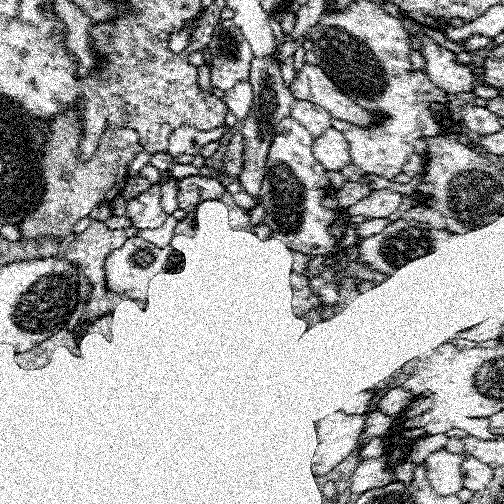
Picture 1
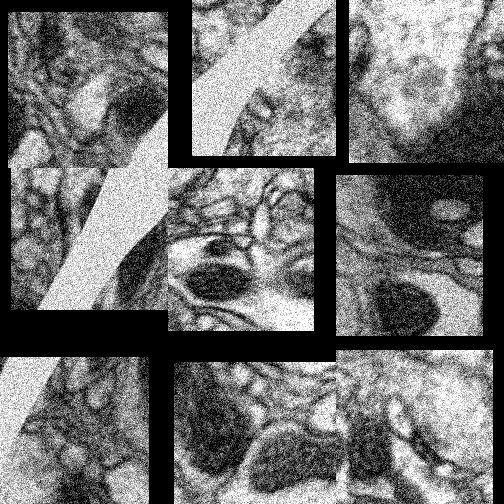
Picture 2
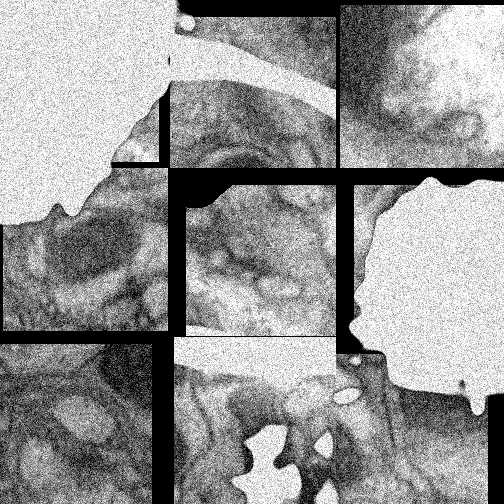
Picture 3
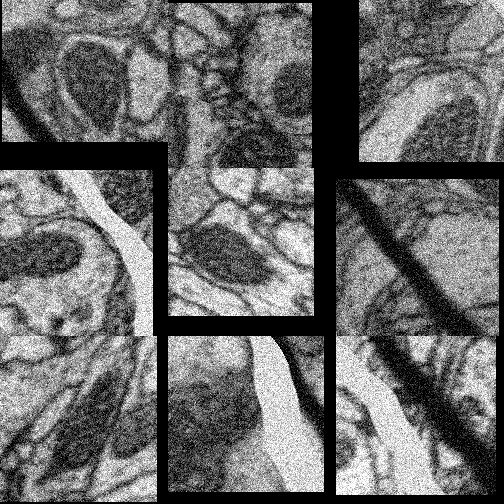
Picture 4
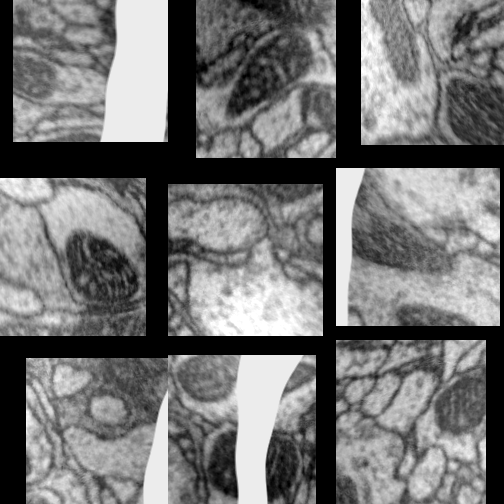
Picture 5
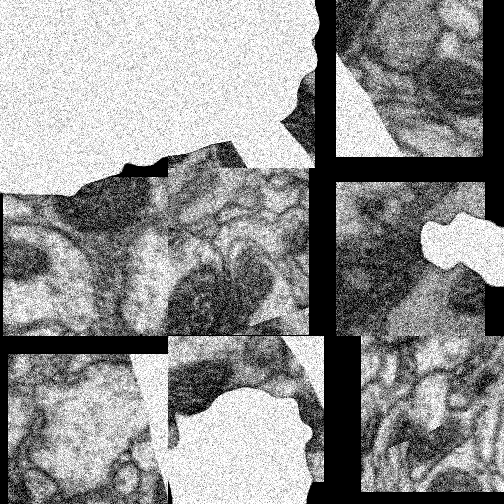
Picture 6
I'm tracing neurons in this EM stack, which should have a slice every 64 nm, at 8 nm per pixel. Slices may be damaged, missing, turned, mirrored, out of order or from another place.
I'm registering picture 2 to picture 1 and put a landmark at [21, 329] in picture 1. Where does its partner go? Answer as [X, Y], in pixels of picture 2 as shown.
[429, 330]

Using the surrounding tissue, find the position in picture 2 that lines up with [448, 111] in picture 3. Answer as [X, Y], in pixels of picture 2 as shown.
[374, 52]

